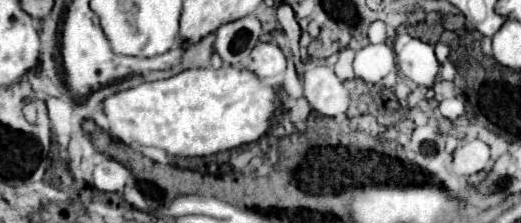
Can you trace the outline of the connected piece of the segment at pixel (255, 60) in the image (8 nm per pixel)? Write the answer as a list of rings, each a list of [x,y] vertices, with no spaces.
[[[275,41],[259,43],[251,53],[249,69],[259,77],[275,77],[287,69],[287,55]]]

